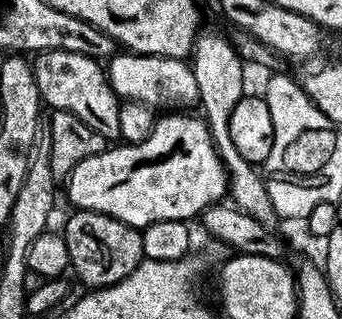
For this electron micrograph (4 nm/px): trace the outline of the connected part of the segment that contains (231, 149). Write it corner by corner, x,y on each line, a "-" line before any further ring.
211,31
200,34
195,40
195,50
193,60
189,69
195,75
195,89
197,92
197,103
203,112
202,118
205,120
208,129
211,131
211,140
217,149
217,153
223,162
223,168
227,170
227,186
229,188
229,199
240,211
251,215
257,221
268,225
276,222
277,216
273,209
273,203
269,201
267,185
263,181
263,176
257,170
256,164
245,161
241,153
237,153
237,145
233,145
233,137
229,137
229,117
245,94
243,88
243,67
244,60
239,58
239,53
235,49
235,44
230,38

